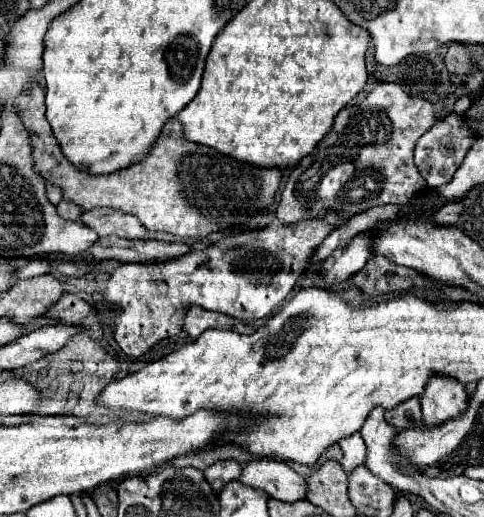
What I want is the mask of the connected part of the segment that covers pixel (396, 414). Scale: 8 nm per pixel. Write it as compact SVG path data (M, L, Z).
M413 396L411 400L405 400L403 404L397 404L395 408L387 410L385 418L387 418L387 422L391 422L399 430L425 426L425 422L421 418L421 406L419 406L419 398L417 396Z

